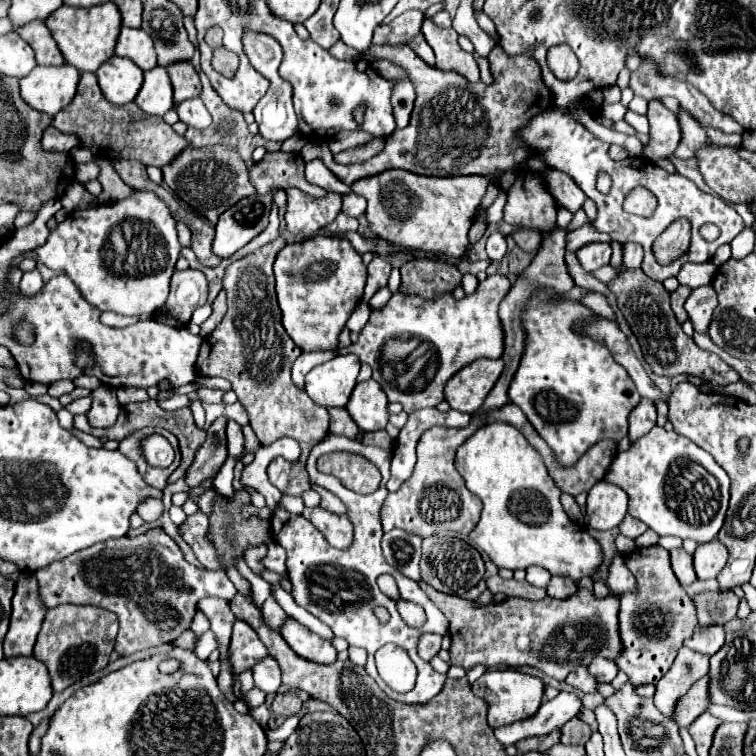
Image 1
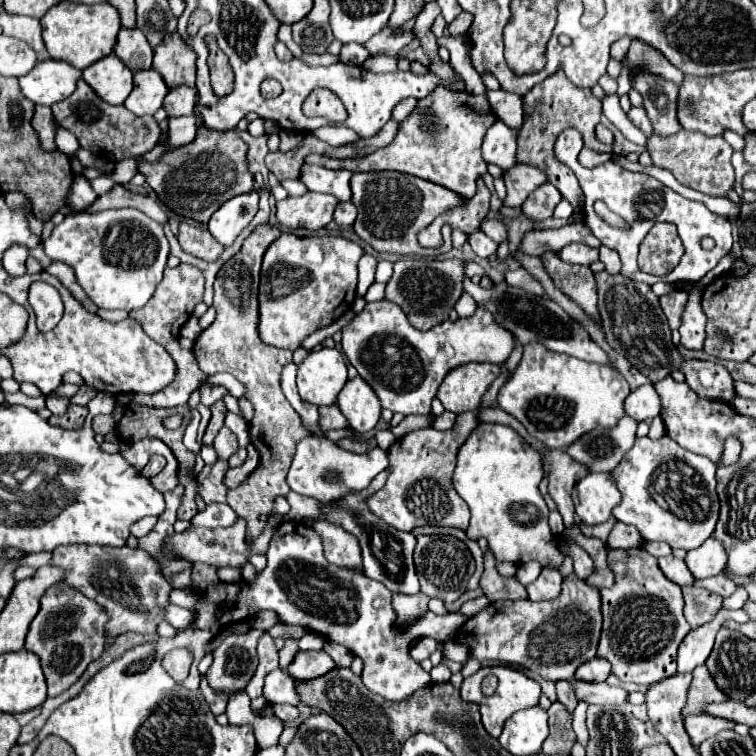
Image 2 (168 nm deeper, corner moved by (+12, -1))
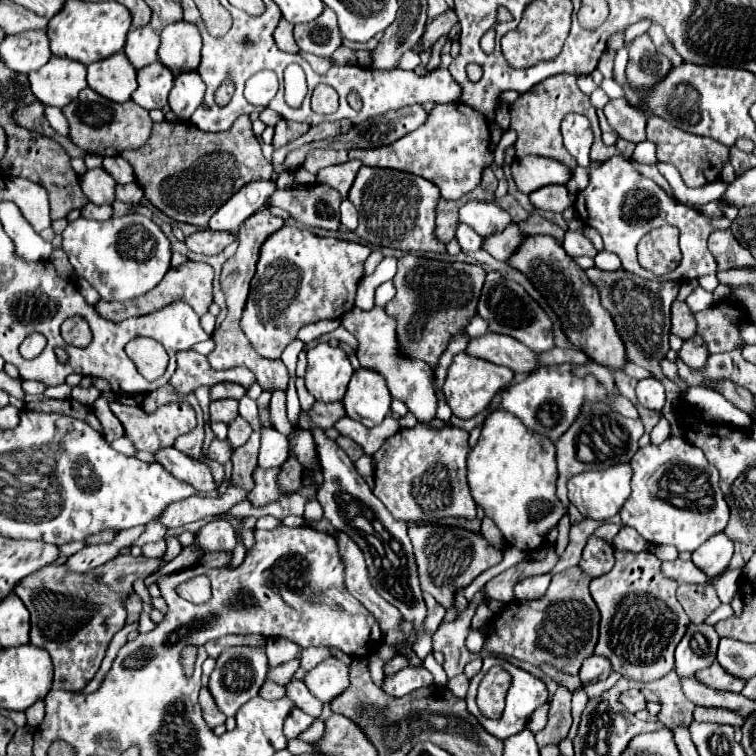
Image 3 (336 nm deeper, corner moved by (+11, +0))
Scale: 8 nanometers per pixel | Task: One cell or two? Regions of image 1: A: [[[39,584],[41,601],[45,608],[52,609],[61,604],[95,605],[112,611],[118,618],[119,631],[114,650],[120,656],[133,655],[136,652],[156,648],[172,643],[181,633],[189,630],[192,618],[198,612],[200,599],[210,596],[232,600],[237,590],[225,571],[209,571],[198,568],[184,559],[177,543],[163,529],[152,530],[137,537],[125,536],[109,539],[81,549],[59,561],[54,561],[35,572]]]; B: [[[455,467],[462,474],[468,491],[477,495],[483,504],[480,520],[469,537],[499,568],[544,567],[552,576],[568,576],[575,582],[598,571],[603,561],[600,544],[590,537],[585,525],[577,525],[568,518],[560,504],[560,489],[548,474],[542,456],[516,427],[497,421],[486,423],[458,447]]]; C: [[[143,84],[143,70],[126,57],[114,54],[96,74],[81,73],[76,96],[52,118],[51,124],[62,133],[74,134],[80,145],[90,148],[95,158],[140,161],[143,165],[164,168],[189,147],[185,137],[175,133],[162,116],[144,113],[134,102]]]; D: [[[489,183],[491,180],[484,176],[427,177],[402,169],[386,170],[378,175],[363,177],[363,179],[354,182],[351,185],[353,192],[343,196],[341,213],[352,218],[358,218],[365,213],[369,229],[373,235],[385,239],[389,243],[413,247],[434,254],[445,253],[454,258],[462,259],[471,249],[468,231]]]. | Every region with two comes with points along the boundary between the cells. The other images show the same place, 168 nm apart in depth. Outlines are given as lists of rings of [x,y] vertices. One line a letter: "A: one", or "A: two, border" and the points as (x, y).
A: one
B: one
C: two, border (96, 74), (99, 89), (107, 100), (119, 105), (130, 101), (133, 102)
D: two, border (352, 192), (360, 194), (364, 198), (366, 202), (365, 212)

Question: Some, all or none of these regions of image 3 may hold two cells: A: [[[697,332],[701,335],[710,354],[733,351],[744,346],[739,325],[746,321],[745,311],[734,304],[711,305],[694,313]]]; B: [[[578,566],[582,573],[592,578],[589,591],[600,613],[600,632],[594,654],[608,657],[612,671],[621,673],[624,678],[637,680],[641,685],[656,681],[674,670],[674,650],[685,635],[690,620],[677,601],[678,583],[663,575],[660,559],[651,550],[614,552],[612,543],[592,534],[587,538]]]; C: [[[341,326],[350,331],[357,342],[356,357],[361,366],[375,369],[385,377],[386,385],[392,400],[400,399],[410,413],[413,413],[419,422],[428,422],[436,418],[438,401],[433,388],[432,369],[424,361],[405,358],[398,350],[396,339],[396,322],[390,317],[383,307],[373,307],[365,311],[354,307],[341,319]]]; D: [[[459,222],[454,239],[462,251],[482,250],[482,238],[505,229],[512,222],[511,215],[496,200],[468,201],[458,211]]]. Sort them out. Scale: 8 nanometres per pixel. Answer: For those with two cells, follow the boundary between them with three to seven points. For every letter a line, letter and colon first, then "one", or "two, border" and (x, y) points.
A: one
B: two, border (614, 552), (615, 560), (612, 567), (604, 574), (592, 578)
C: one
D: two, border (459, 222), (464, 222), (482, 237)

